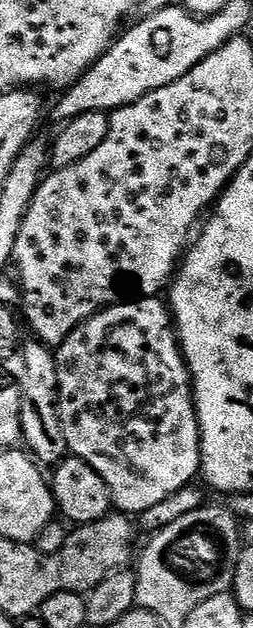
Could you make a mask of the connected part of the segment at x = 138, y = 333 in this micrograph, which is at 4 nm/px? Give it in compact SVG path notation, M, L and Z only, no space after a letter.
M131 297L104 307L68 333L67 340L58 344L54 352L55 367L59 370L59 416L65 429L68 450L74 458L84 459L90 467L97 469L111 491L112 504L128 517L142 516L143 512L153 509L153 505L165 501L165 497L173 497L177 489L192 486L196 482L195 475L197 479L203 466L203 434L199 428L199 410L195 406L191 371L183 357L183 349L179 346L179 333L175 330L170 306L161 300L159 297Z

